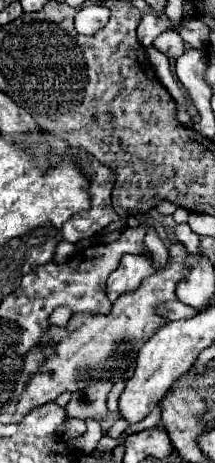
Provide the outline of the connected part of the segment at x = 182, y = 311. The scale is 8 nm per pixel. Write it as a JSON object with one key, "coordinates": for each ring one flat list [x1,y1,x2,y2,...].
{"coordinates":[[168,301,164,305,158,305,158,311,162,317,166,317,168,321,174,321,174,319,188,319,188,317,194,317,198,311,184,305,182,301]]}

